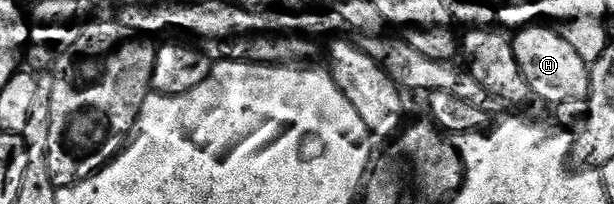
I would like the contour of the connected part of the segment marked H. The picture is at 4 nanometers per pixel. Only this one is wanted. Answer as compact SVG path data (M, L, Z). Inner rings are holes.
M536 26L519 28L512 39L512 55L516 59L516 68L530 85L533 96L537 100L545 99L549 105L575 99L587 100L590 67L584 62L584 56L576 52L576 47L570 45L567 39L560 36L559 30L551 26Z

